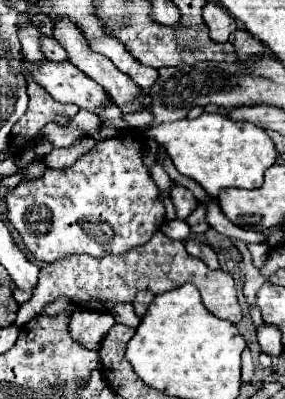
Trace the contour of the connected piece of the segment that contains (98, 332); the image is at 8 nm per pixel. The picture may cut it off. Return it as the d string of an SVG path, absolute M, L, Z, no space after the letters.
M76 307L70 315L68 331L76 343L80 343L86 349L100 349L102 339L114 325L112 315L104 311L92 311L84 307Z

